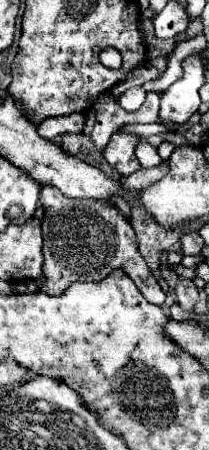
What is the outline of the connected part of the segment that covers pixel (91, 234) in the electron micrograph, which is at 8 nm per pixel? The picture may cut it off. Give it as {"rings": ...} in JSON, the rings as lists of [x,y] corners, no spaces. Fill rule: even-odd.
{"rings":[[[41,188],[41,206],[45,208],[45,216],[41,220],[43,226],[43,276],[45,282],[41,290],[49,296],[63,294],[73,282],[99,282],[103,280],[109,270],[121,268],[141,290],[141,294],[151,302],[161,306],[165,302],[165,292],[161,290],[159,282],[147,268],[147,262],[143,256],[139,256],[135,232],[129,224],[129,220],[109,202],[103,204],[103,200],[79,200],[79,206],[75,210],[83,212],[89,222],[95,222],[93,226],[81,226],[73,228],[71,222],[75,222],[75,210],[71,208],[71,200],[63,196],[57,188]]]}

